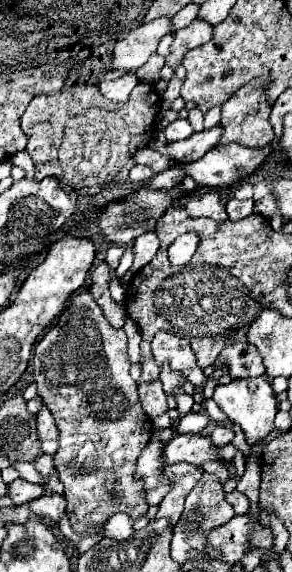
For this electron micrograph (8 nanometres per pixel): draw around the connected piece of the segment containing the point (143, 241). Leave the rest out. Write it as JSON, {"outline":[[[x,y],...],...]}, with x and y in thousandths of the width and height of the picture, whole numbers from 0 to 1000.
{"outline":[[[507,404],[507,407],[479,411],[479,418],[466,418],[459,428],[452,428],[459,460],[452,460],[445,474],[473,477],[493,463],[507,463],[527,453],[527,446],[541,442],[541,435],[548,435],[548,421],[541,421],[541,414],[534,414],[527,404]]]}

